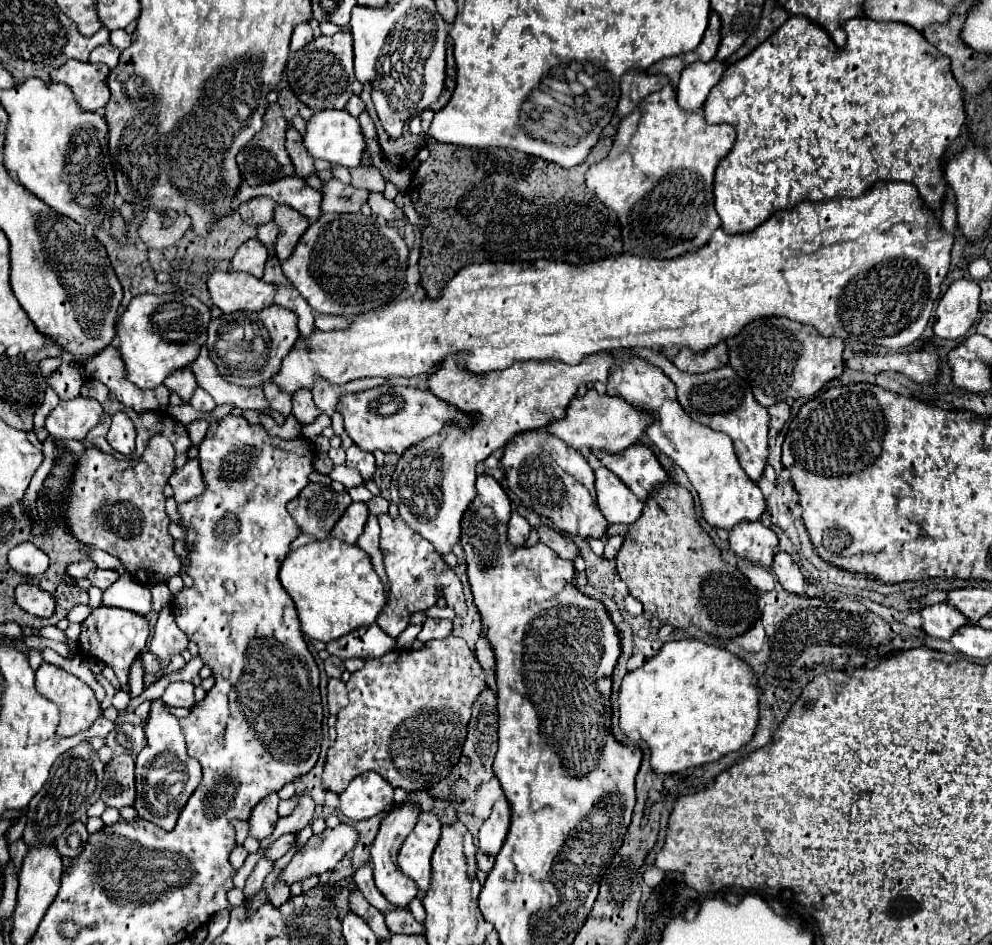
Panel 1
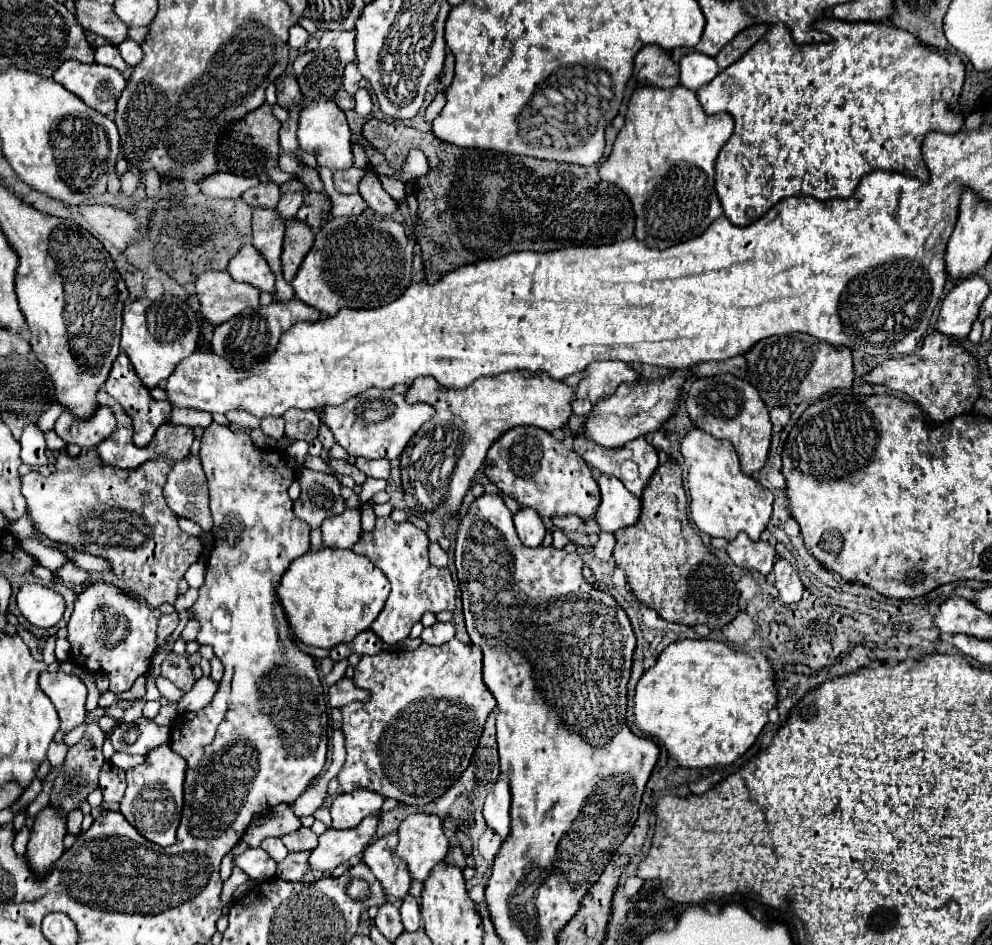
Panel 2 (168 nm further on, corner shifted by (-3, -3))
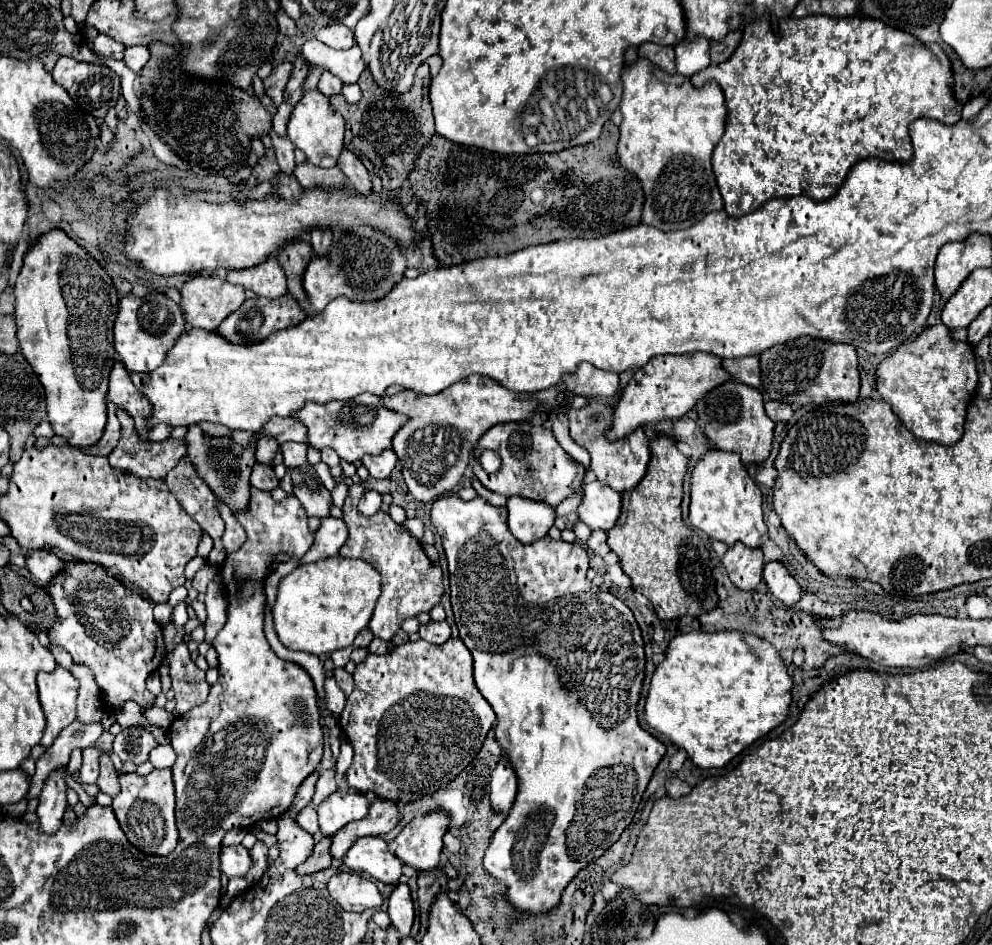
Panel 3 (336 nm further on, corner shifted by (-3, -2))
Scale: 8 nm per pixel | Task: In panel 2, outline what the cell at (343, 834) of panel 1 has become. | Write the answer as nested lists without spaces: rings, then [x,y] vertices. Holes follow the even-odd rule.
[[[377,812],[367,816],[367,820],[363,820],[363,824],[359,824],[357,828],[351,828],[351,830],[329,828],[325,834],[319,836],[319,846],[309,856],[311,866],[325,872],[359,856],[375,836],[379,820],[381,820],[381,814]]]

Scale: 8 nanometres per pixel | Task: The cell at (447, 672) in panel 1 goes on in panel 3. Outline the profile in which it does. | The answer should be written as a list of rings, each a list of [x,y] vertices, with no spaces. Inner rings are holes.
[[[449,639],[443,645],[431,645],[427,641],[409,641],[385,655],[369,653],[367,659],[355,667],[353,679],[355,689],[347,697],[347,705],[339,716],[341,729],[344,735],[349,737],[355,751],[353,763],[345,777],[349,787],[363,793],[371,791],[381,799],[389,799],[395,803],[415,803],[427,795],[433,795],[433,791],[439,791],[439,787],[447,787],[447,783],[451,783],[451,779],[455,779],[455,775],[459,775],[459,771],[463,771],[471,763],[469,755],[479,753],[485,735],[495,721],[491,705],[475,687],[473,659],[461,639]],[[441,735],[443,755],[427,761],[427,747],[437,747],[441,743]]]

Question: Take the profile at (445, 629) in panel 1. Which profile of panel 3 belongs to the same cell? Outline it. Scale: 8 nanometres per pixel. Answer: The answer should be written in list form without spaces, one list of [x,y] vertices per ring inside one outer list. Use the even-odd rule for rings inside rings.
[[[431,621],[429,625],[421,625],[419,627],[419,637],[429,641],[429,643],[441,645],[441,643],[445,643],[451,637],[451,627],[449,627],[447,621],[441,621],[441,623]]]

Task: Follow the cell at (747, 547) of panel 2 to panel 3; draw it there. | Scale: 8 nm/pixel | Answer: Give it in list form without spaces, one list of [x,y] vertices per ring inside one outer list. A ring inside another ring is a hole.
[[[735,543],[733,547],[729,547],[729,551],[721,557],[721,563],[725,565],[731,581],[739,587],[739,589],[755,589],[761,579],[763,579],[763,549],[751,549],[745,547],[743,543]]]

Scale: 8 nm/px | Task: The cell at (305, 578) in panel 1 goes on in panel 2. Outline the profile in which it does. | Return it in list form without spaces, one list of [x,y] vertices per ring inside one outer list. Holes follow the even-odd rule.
[[[323,548],[307,552],[289,566],[281,578],[277,596],[289,628],[299,642],[333,648],[337,644],[349,644],[357,634],[369,630],[389,596],[389,584],[387,576],[365,556],[353,550]]]

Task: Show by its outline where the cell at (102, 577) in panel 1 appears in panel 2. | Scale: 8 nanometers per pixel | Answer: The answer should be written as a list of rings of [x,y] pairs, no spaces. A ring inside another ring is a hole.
[[[63,564],[59,570],[53,572],[59,580],[63,580],[63,584],[75,592],[79,592],[79,586],[91,582],[91,576],[87,570],[77,568],[75,564]]]

